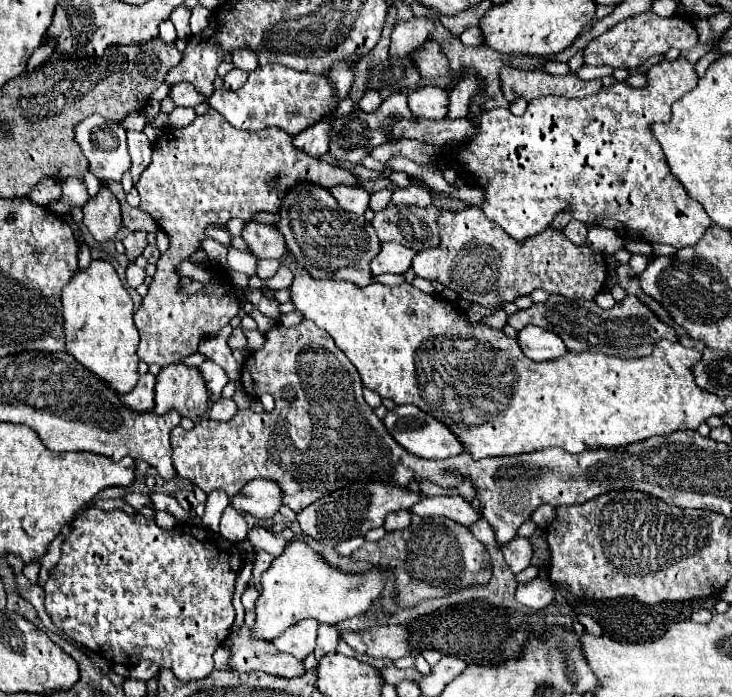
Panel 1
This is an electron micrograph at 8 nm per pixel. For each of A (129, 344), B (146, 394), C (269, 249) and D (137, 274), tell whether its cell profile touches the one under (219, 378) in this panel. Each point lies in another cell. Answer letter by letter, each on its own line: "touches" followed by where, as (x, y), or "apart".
A: apart
B: apart
C: apart
D: apart

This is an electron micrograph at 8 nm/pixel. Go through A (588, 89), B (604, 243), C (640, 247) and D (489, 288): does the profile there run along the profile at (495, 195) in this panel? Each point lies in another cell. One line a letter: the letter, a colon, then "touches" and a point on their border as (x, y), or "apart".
A: touches (565, 97)
B: touches (610, 229)
C: touches (640, 239)
D: touches (506, 231)

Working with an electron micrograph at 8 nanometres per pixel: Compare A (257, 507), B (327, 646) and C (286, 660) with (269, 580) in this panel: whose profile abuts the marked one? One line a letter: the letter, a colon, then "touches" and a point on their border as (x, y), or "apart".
A: apart
B: touches (328, 623)
C: touches (257, 637)

